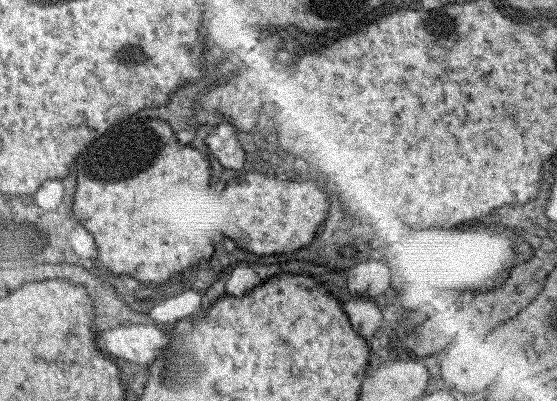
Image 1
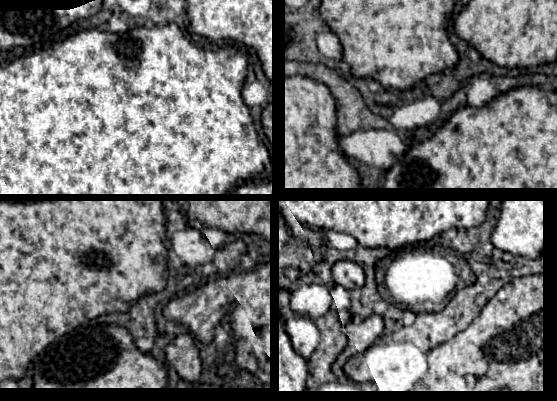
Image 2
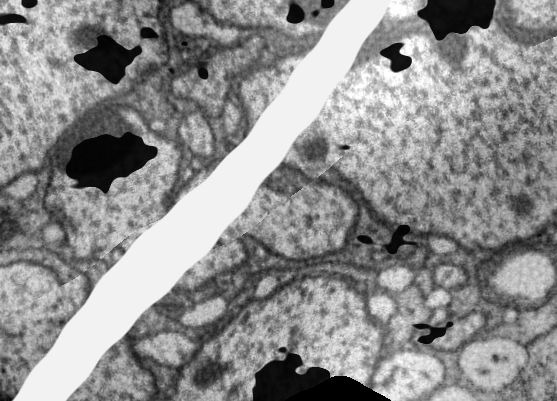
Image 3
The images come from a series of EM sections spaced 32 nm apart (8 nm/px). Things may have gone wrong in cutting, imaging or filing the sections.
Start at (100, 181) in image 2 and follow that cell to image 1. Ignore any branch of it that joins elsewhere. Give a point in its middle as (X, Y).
(441, 117)

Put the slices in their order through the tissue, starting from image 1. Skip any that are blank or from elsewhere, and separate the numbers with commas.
1, 2, 3

